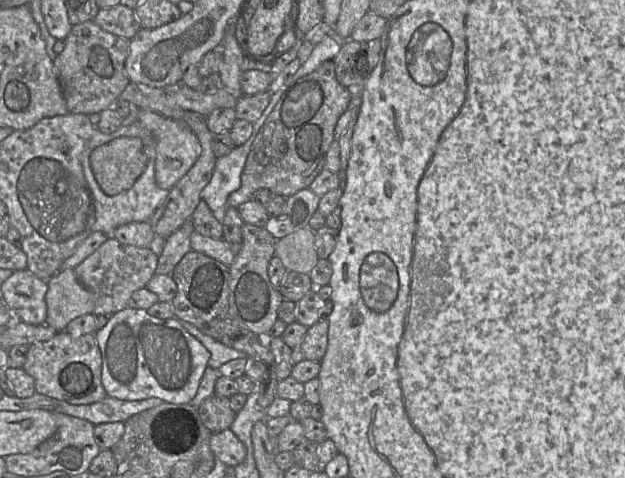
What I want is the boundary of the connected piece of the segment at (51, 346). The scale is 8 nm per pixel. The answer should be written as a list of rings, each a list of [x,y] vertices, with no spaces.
[[[65,331],[28,346],[22,369],[34,380],[35,391],[74,405],[92,404],[107,396],[102,385],[102,357],[95,333],[72,337]]]

